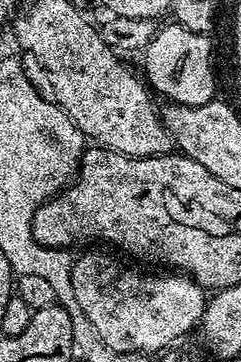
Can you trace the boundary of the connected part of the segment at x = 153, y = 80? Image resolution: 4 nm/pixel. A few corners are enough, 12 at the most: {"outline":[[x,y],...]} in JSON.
{"outline":[[162,24],[143,51],[148,86],[175,105],[214,100],[206,34]]}

